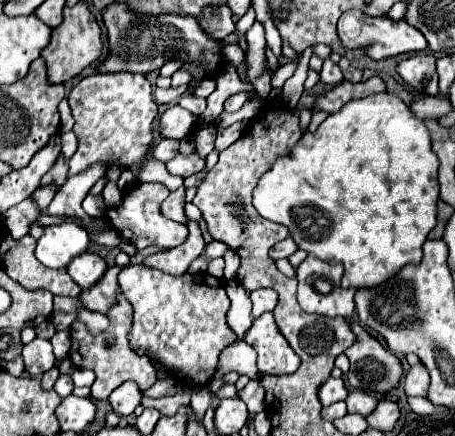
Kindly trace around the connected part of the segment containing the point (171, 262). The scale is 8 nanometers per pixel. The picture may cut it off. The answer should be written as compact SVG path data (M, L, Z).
M187 218L187 222L188 231L190 231L188 239L180 247L162 249L162 251L158 251L154 255L148 255L144 259L144 265L146 267L160 269L160 271L170 273L174 277L180 277L180 275L184 275L188 271L190 263L204 249L204 237L202 237L202 231L200 231L200 227L195 221Z

